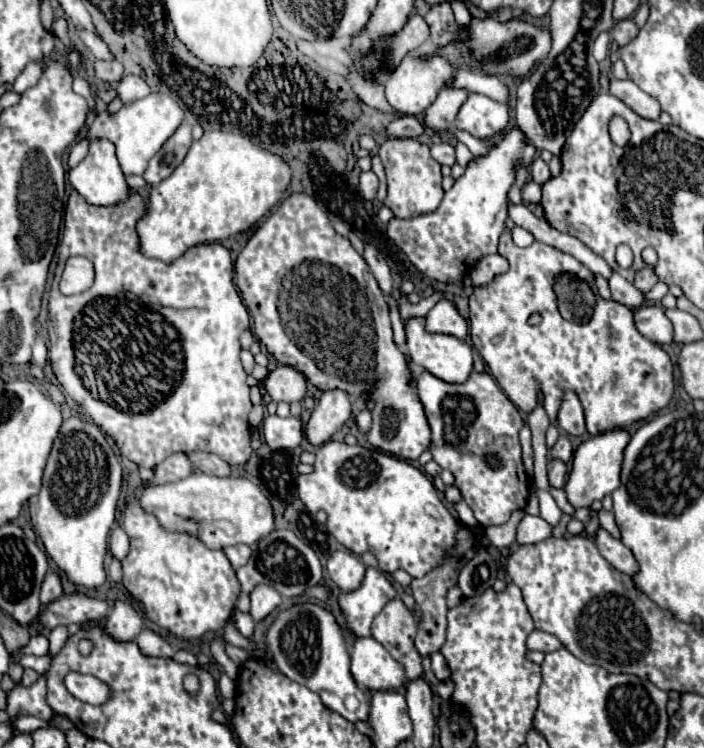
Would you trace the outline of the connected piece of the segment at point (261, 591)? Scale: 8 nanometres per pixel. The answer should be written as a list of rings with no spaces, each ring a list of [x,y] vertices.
[[[258,584],[252,592],[250,592],[250,600],[252,600],[252,608],[250,614],[254,620],[262,620],[266,618],[282,600],[282,596],[266,584]]]

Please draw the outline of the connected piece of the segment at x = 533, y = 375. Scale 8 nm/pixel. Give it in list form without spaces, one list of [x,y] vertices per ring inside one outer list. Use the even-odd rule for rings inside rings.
[[[505,228],[500,236],[500,248],[498,252],[508,258],[510,268],[506,274],[496,276],[486,286],[476,286],[470,296],[470,336],[478,352],[482,354],[484,362],[490,368],[490,374],[498,380],[504,394],[524,412],[532,412],[536,406],[536,388],[540,386],[544,392],[544,410],[552,422],[556,422],[562,396],[566,390],[572,390],[578,394],[586,420],[588,420],[588,432],[592,436],[602,434],[616,426],[628,426],[632,422],[644,420],[650,414],[656,414],[658,410],[666,408],[672,394],[674,394],[674,368],[670,356],[654,342],[646,340],[634,326],[632,312],[628,312],[626,306],[616,302],[606,302],[597,292],[594,274],[580,264],[574,256],[564,254],[552,246],[546,246],[535,240],[528,248],[518,248],[511,239],[511,230]],[[560,272],[574,272],[578,278],[590,284],[594,290],[596,306],[594,316],[586,324],[568,322],[560,316],[556,306],[556,294],[552,290],[554,278]],[[538,312],[542,316],[542,322],[532,326],[528,324],[528,318]]]

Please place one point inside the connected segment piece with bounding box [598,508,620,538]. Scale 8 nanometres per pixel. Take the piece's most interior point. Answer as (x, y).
(606, 519)

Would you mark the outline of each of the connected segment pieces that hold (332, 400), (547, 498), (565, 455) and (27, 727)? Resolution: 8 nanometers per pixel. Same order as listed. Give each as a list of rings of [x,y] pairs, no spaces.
[[[342,390],[324,392],[312,410],[308,424],[304,426],[304,436],[312,446],[322,446],[332,438],[332,434],[350,418],[352,406],[350,398]]]
[[[536,489],[536,494],[539,502],[539,515],[542,516],[548,524],[556,526],[558,520],[560,520],[560,516],[562,516],[562,510],[556,506],[556,502],[549,492]]]
[[[562,434],[562,436],[558,438],[558,442],[554,444],[554,448],[550,450],[550,454],[552,454],[554,458],[560,458],[560,460],[564,460],[564,462],[570,462],[570,460],[572,460],[572,444],[570,444],[570,440]]]
[[[22,716],[22,718],[18,718],[14,722],[16,732],[34,732],[34,730],[38,730],[42,726],[46,726],[46,722],[40,720],[40,718],[36,718],[36,716]]]

